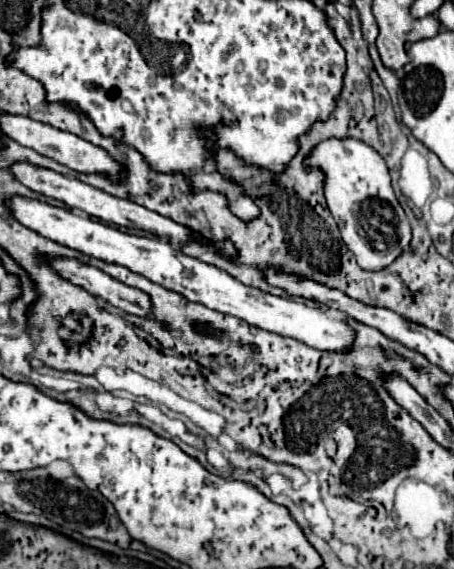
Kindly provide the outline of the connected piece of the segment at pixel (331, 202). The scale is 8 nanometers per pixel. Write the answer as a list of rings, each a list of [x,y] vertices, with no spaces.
[[[330,138],[314,148],[314,152],[306,158],[306,166],[320,168],[326,174],[324,196],[328,208],[340,228],[342,240],[354,252],[360,268],[368,272],[380,272],[388,268],[410,244],[412,232],[410,222],[394,196],[390,174],[382,156],[360,140]]]

